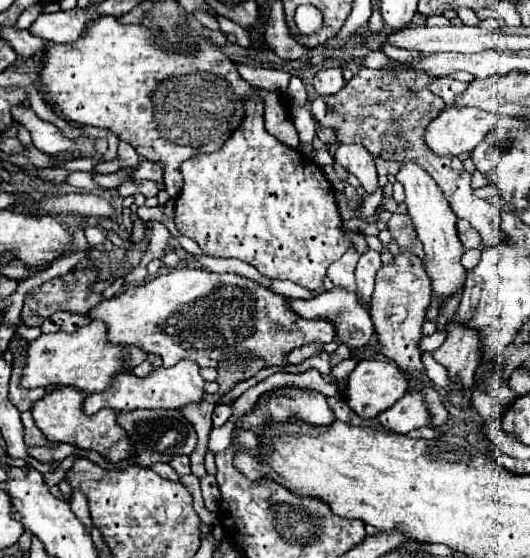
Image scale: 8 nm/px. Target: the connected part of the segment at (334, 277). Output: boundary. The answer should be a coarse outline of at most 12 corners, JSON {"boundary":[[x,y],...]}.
{"boundary":[[343,226],[351,245],[337,262],[327,276],[335,286],[355,290],[359,256],[352,244],[354,233]]}

